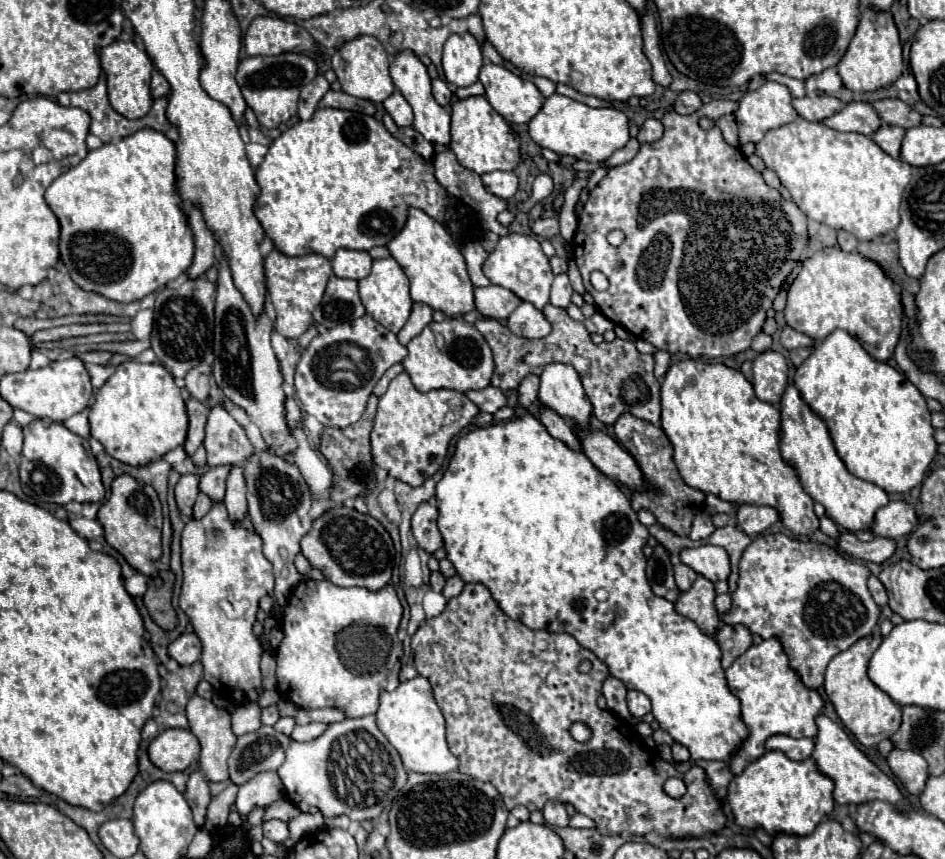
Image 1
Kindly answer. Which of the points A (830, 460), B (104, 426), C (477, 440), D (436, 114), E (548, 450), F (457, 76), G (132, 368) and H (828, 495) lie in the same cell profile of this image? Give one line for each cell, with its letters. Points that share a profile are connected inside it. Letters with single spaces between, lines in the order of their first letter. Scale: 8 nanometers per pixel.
A H
B G
C E
D
F

